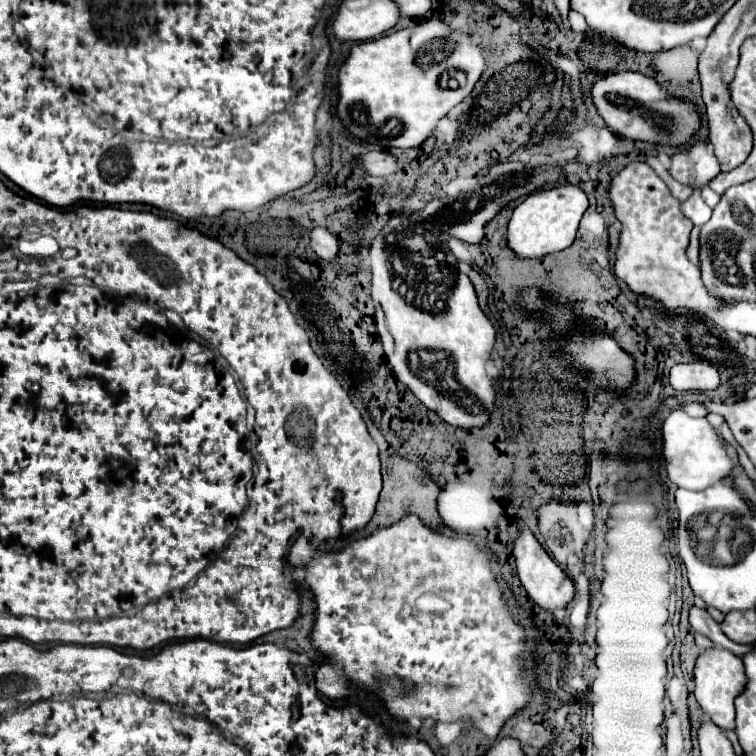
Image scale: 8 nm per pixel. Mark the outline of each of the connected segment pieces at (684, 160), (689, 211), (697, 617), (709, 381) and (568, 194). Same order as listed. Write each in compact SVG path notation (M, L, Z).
M693 136L689 146L677 148L677 152L671 156L669 174L681 184L703 188L719 174L719 160L715 160L715 152L707 140Z
M695 188L693 194L681 204L681 210L683 210L683 214L685 214L695 226L703 226L703 224L711 218L711 208L703 202L699 188Z
M691 606L691 608L689 608L689 622L691 622L693 630L705 634L705 636L707 636L715 646L719 646L719 648L731 650L731 652L737 654L737 656L743 656L745 652L751 650L749 646L731 642L731 640L721 632L719 624L707 614L707 610L703 610L703 608L699 608L699 606Z
M687 362L673 366L669 380L681 392L711 392L719 386L719 372L709 362Z
M555 186L549 190L529 194L515 210L509 220L507 246L517 258L543 258L553 252L569 248L575 240L579 220L587 210L589 202L577 186Z

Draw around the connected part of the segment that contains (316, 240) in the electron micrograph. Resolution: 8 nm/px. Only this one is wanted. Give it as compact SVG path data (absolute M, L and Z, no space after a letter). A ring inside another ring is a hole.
M313 226L313 228L309 228L309 246L323 260L333 260L337 256L337 252L339 252L337 238L333 238L325 226Z

